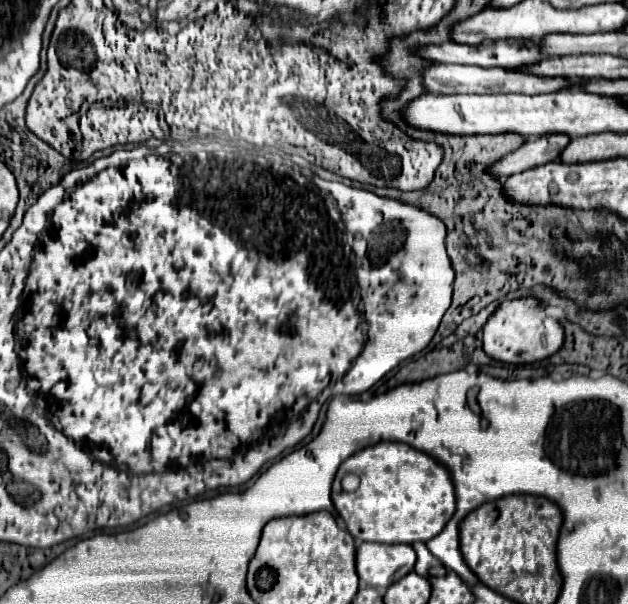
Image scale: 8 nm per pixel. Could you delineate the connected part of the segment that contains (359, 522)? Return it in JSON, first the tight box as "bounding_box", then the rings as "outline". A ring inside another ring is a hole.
{"bounding_box":[332,442,456,544],"outline":[[[378,442],[376,446],[368,446],[362,452],[356,452],[350,456],[338,470],[334,486],[332,486],[332,502],[346,522],[348,532],[354,538],[368,540],[368,542],[386,542],[386,544],[412,544],[412,542],[428,542],[434,536],[438,536],[446,522],[456,512],[456,494],[454,494],[454,482],[444,464],[440,464],[436,458],[398,442]],[[344,474],[356,474],[360,478],[360,486],[354,492],[344,492],[340,486],[340,480]]]}

